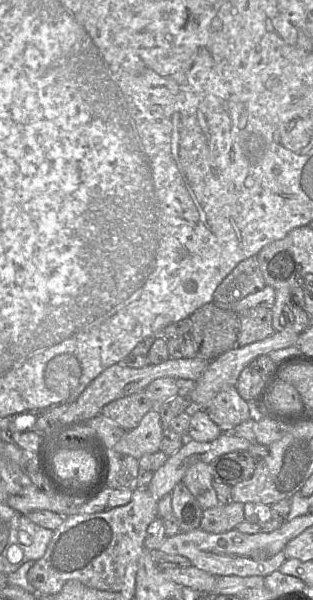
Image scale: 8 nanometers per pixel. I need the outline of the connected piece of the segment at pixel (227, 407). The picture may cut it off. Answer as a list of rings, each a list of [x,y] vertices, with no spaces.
[[[235,386],[221,390],[206,411],[220,428],[232,428],[250,418],[249,402],[239,395]]]

